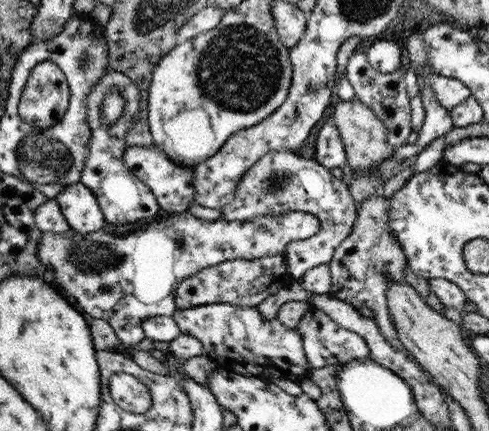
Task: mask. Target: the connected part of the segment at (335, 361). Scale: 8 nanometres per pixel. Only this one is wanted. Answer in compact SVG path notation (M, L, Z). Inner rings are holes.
M310 306L306 314L301 318L296 330L302 337L306 362L313 369L322 369L331 365L344 365L352 359L366 359L369 356L369 348L366 341L352 330L346 330L338 326L323 310Z

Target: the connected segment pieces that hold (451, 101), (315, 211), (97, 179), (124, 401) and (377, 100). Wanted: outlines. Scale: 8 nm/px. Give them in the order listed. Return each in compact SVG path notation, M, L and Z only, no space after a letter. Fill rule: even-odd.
M434 74L418 76L418 86L420 92L424 87L432 87L439 103L442 103L449 112L452 112L457 104L464 102L471 95L470 88L463 82L447 76Z
M275 150L263 155L256 165L243 174L234 200L221 208L223 216L220 219L251 221L254 217L278 217L291 211L313 214L319 220L318 232L309 239L290 242L285 248L289 272L294 280L299 280L308 269L332 260L334 251L348 240L358 209L359 204L352 198L349 186L343 179L331 175L325 166L314 159L305 160L300 155Z
M107 68L104 76L87 98L87 121L91 130L91 139L87 158L81 172L80 183L87 186L96 197L107 224L132 224L140 220L150 220L160 212L160 205L150 187L130 172L124 164L124 149L127 147L125 136L131 120L139 112L138 87L125 74ZM117 86L124 99L124 108L120 118L113 125L103 125L103 102L105 94Z
M115 373L108 379L108 388L114 403L131 413L142 414L152 405L152 396L146 384L130 374Z
M357 51L350 55L345 68L347 81L352 85L356 98L369 106L384 123L387 130L387 142L393 148L404 145L406 138L410 136L410 132L413 130L411 127L411 106L405 81L405 75L408 72L409 68L406 64L402 64L398 71L380 72L372 68L367 54Z

